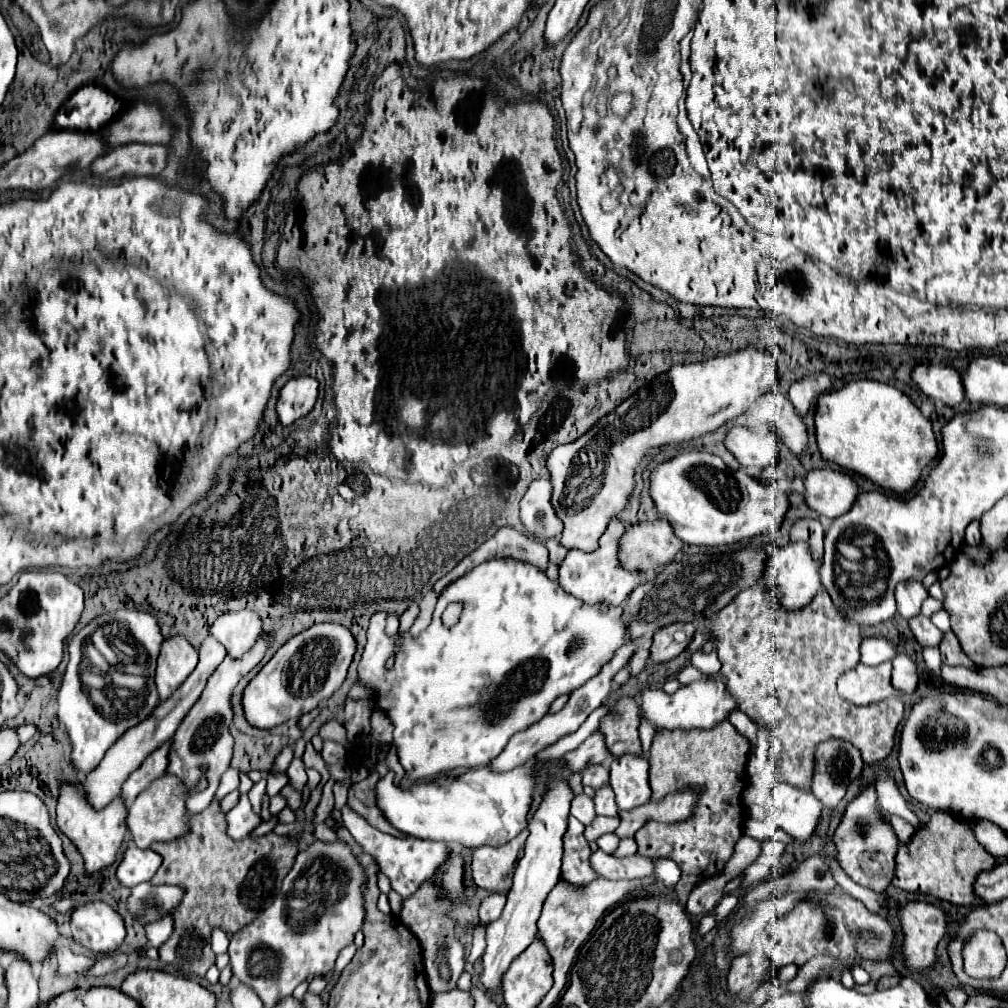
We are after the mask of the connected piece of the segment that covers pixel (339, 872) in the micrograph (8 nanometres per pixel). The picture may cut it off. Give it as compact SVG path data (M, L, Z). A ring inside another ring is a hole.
M315 841L309 849L301 851L295 857L295 863L287 877L283 879L281 891L275 901L257 915L253 923L237 931L229 941L229 963L233 975L251 987L267 1007L273 1007L283 997L291 995L299 983L303 983L309 975L323 977L335 967L335 959L343 947L353 943L355 933L363 925L363 883L365 873L357 859L351 855L351 849L341 843L321 843Z

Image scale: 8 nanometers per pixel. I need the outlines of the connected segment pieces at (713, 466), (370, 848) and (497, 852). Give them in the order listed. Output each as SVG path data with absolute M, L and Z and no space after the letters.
M687 451L667 463L661 463L651 473L651 497L659 509L659 515L665 517L675 529L675 535L687 545L701 545L701 547L733 545L763 533L779 531L785 513L789 509L789 497L785 491L777 489L775 485L763 485L761 481L747 477L743 473L731 471L721 457L705 451Z
M345 805L341 809L343 813L343 825L349 829L349 833L355 837L355 841L363 847L365 853L369 853L379 869L389 877L393 891L397 891L401 897L409 897L413 895L419 885L427 879L433 877L433 871L437 871L437 867L441 867L441 863L445 863L445 859L449 857L451 847L447 843L437 843L437 841L425 841L425 839L399 839L393 835L387 835L375 827L371 827L365 819L361 819L361 815L357 815L353 809L349 809L349 805Z
M525 831L501 847L477 847L473 851L473 881L475 885L493 893L503 891L503 879L515 869L523 855Z

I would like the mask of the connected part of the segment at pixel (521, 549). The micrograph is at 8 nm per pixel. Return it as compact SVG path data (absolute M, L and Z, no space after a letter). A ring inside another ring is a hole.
M501 527L489 541L485 541L471 555L467 555L453 571L449 571L445 577L441 577L433 589L437 593L441 593L449 583L463 577L465 573L475 569L479 563L497 559L497 557L511 557L517 561L525 561L525 563L535 565L541 571L545 571L547 563L549 563L547 547L541 541L529 539L527 535L515 531L513 527Z

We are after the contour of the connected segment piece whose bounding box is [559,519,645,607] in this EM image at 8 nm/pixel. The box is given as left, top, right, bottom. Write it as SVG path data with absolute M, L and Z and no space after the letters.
M613 519L609 523L607 531L603 533L597 551L591 551L591 553L579 551L579 549L569 551L565 561L561 563L561 569L559 569L559 585L567 593L573 593L577 599L581 599L587 605L595 605L595 603L605 603L609 607L621 605L629 597L629 593L635 589L635 585L645 579L643 573L641 575L639 573L631 573L631 571L621 569L621 565L619 565L617 541L625 533L627 527L629 527L627 523Z

